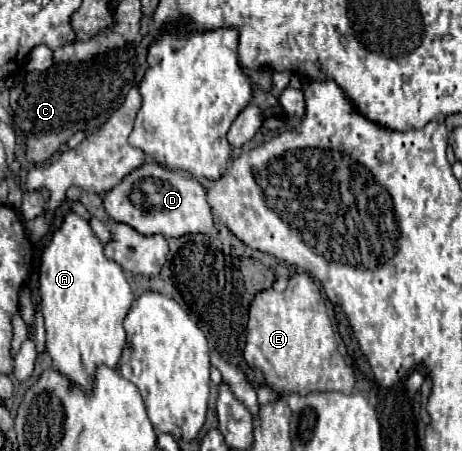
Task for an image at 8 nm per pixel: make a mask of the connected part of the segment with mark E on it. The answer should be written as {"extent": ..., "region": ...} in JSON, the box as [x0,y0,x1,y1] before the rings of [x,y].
{"extent":[244,273,354,393],"region":[[[294,273],[282,293],[264,289],[252,299],[246,325],[244,359],[250,367],[264,373],[264,381],[276,393],[352,393],[354,389],[354,373],[338,353],[322,293],[308,273]]]}

